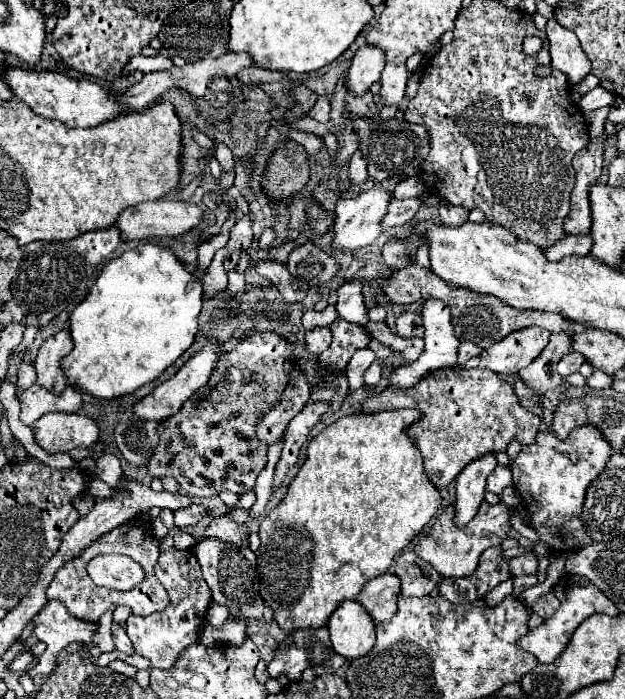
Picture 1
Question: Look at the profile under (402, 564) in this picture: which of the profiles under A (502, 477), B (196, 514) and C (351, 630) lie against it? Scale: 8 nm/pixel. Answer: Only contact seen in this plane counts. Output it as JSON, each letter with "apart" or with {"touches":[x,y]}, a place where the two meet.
{"A":"apart","B":"apart","C":"apart"}

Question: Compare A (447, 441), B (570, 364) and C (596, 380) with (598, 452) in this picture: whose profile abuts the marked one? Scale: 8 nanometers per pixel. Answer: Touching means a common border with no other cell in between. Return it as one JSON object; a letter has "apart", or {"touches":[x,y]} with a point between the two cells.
{"A":{"touches":[533,440]},"B":"apart","C":"apart"}

